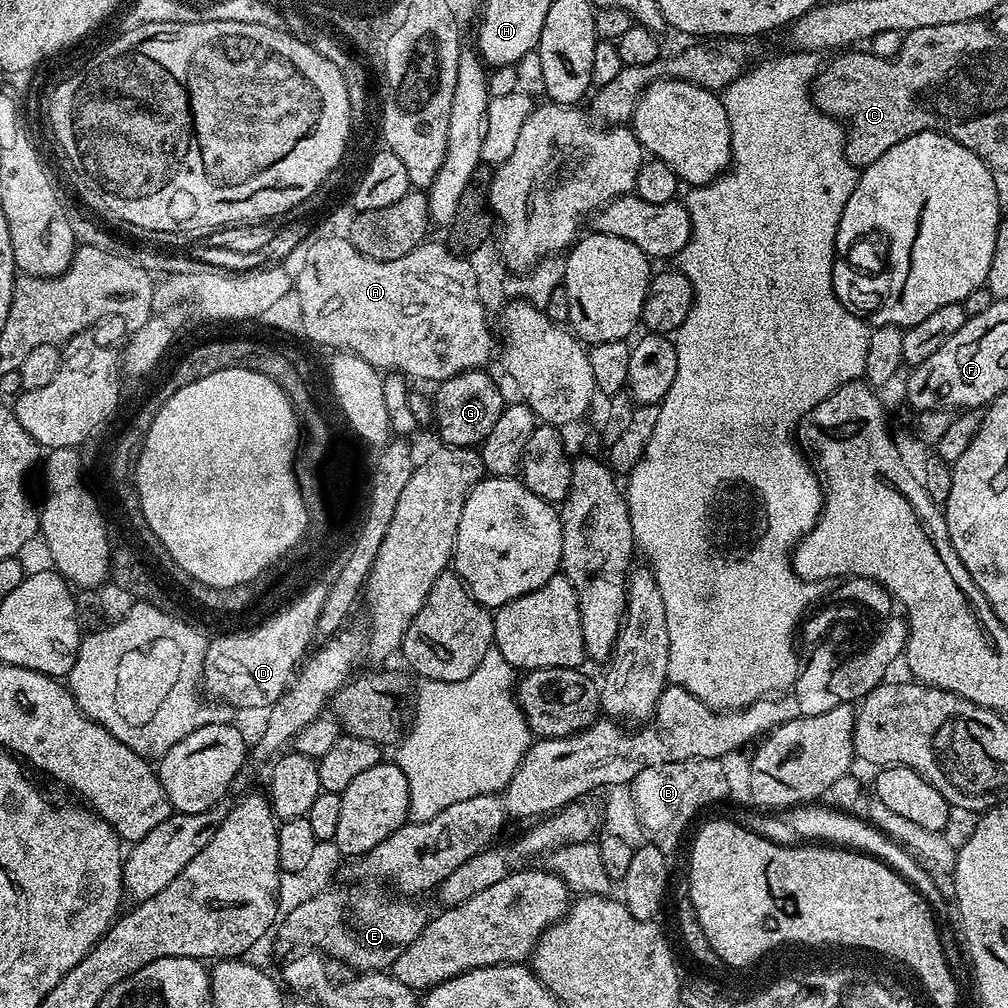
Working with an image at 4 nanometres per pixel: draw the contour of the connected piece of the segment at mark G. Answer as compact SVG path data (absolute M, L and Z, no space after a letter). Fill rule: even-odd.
M469 370L443 381L434 392L436 406L435 427L440 427L440 436L445 445L454 448L470 448L479 445L481 440L490 434L494 422L502 414L506 399L500 388L487 376L484 370Z

